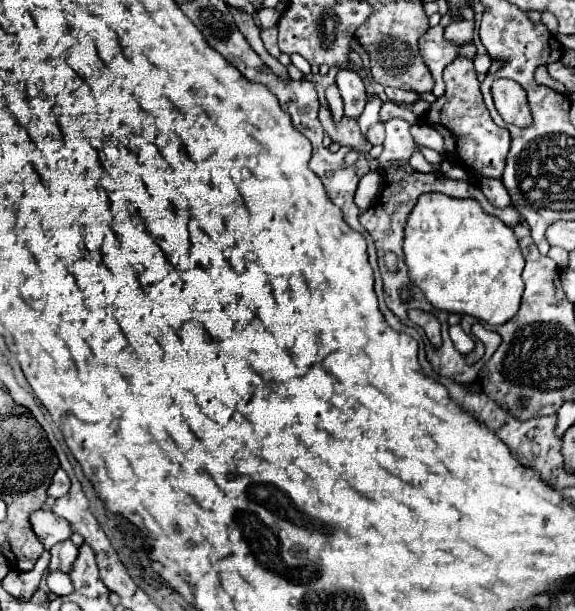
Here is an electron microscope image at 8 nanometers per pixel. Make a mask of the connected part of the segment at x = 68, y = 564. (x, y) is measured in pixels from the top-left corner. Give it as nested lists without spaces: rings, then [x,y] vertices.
[[[64,540],[50,550],[52,560],[50,560],[50,572],[64,572],[70,574],[74,568],[74,560],[78,558],[78,548],[72,544],[72,540]]]

